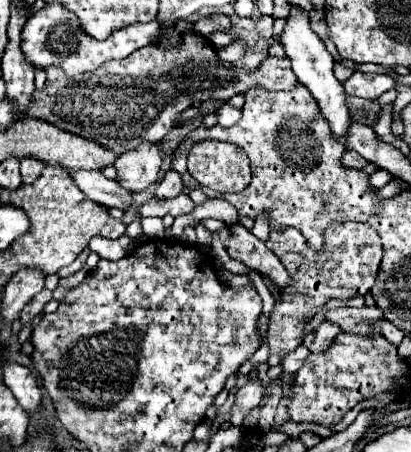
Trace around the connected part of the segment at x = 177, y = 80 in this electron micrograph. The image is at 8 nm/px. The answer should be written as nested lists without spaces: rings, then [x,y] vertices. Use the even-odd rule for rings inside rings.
[[[191,32],[183,34],[183,42],[177,48],[161,50],[151,44],[123,60],[109,60],[99,70],[81,76],[67,76],[59,68],[49,68],[47,86],[41,92],[35,92],[35,102],[27,114],[55,124],[65,132],[93,140],[121,156],[135,150],[141,140],[153,144],[159,142],[171,132],[175,118],[189,108],[195,98],[201,102],[229,100],[239,92],[247,92],[251,86],[291,90],[295,84],[297,76],[293,74],[289,60],[275,56],[267,56],[253,74],[233,76],[233,68],[217,58],[211,42]],[[103,74],[113,74],[113,86],[105,86]]]

